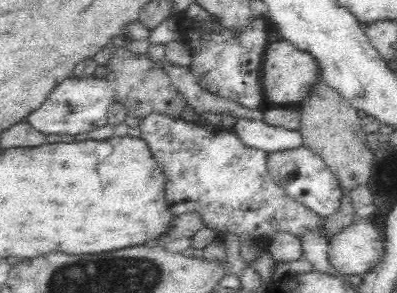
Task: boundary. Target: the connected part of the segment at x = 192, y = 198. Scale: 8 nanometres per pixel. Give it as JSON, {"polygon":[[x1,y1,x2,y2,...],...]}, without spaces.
{"polygon":[[154,110,139,120,141,137,148,142,152,155,167,170,167,197,171,204,172,213,176,216,186,211,199,211,202,214,206,228,217,232,219,238,224,239,227,232,238,237,248,234,259,241,268,243,279,231,284,230,295,234,298,238,302,231,321,227,322,218,309,210,299,201,291,199,283,189,272,180,266,168,266,152,250,145,244,145,239,134,234,129,208,130,200,124,185,121,176,114,164,114]]}

